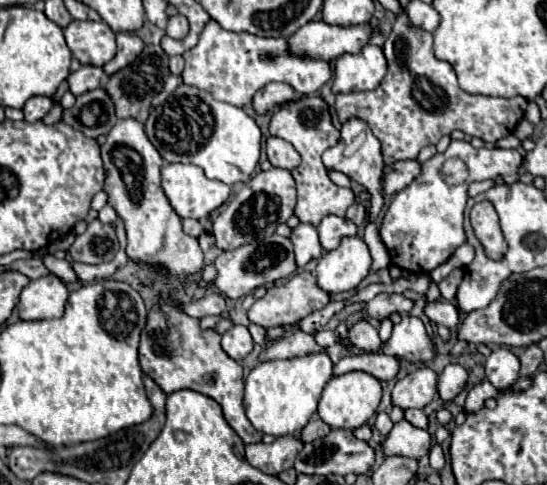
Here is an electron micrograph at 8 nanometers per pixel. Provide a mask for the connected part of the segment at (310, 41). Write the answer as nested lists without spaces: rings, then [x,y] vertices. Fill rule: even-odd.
[[[323,20],[309,22],[299,28],[291,38],[291,50],[295,54],[311,54],[311,58],[335,60],[339,54],[357,54],[373,36],[369,24],[355,26],[331,26]]]

